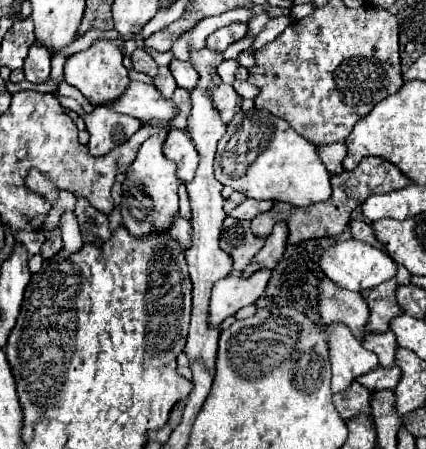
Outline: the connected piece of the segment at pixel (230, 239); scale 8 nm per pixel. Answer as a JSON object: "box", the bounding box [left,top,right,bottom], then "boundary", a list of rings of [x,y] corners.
{"box":[220,216,264,272],"boundary":[[[230,216],[224,220],[220,232],[220,248],[232,256],[234,270],[242,272],[262,246],[264,240],[252,234],[250,222],[242,222]]]}

